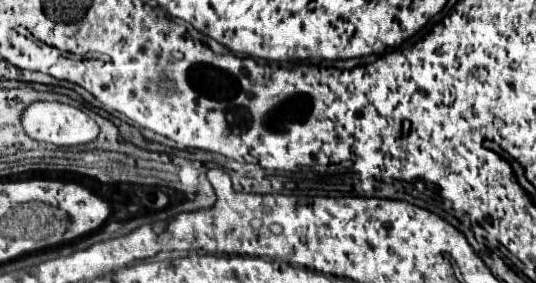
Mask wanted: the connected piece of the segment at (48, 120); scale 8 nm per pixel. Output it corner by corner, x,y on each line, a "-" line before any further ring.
33,101
23,109
21,117
23,131
35,139
35,141
45,141
53,143
57,147
75,147
75,145
85,145
97,139
99,135
99,125
81,109
61,103
61,101

